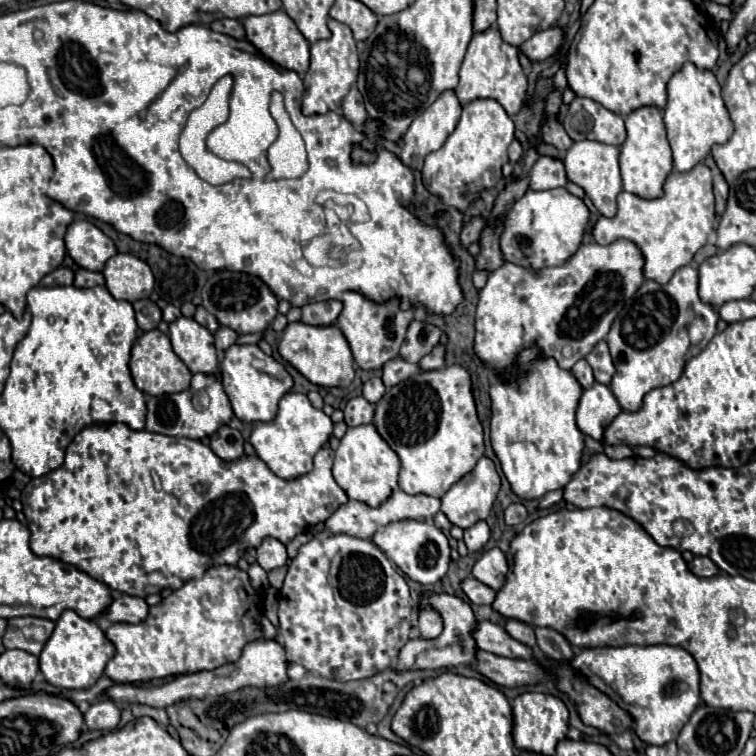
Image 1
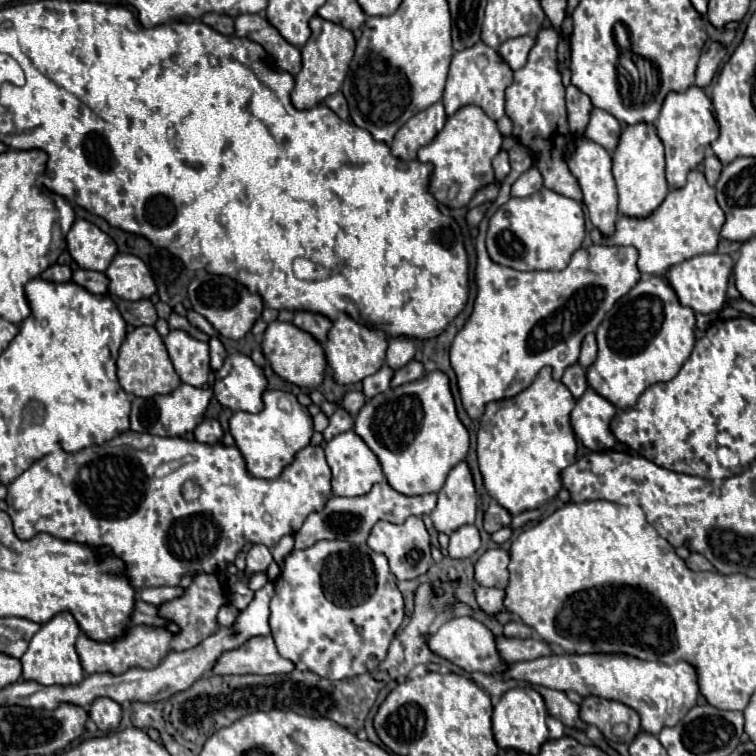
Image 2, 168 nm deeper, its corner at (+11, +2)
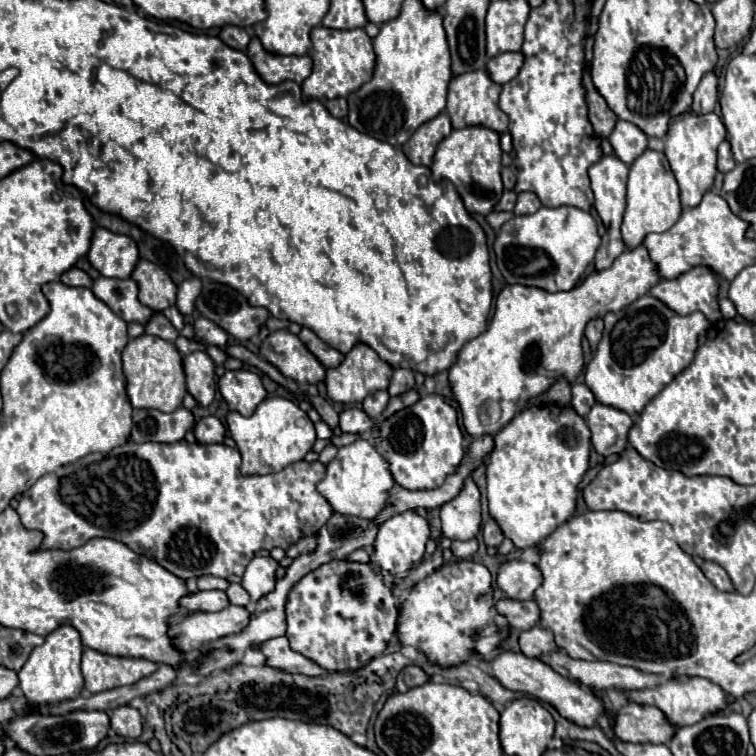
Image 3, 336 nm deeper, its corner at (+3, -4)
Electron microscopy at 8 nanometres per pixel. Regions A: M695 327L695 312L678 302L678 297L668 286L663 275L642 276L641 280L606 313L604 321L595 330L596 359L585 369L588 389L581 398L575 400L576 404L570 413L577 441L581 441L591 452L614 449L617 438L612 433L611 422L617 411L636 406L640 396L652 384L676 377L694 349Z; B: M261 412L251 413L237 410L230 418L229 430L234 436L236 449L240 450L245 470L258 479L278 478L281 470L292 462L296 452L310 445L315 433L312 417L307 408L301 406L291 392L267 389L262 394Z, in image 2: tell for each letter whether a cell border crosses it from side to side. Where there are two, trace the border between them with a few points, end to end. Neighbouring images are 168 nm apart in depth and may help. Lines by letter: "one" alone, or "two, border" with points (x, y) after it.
A: two, border (588, 387), (591, 387), (605, 397), (617, 410)
B: one

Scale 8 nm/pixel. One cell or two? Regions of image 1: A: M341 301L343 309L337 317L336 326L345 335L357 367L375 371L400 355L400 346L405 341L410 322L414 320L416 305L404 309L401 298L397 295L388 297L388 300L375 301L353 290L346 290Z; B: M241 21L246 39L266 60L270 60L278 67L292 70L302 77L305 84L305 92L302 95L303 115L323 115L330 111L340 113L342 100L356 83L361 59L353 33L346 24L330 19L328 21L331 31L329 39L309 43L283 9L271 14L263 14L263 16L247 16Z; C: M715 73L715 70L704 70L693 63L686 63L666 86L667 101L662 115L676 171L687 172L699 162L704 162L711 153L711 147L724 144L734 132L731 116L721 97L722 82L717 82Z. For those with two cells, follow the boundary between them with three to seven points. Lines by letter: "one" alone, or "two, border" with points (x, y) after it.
A: one
B: two, border (310, 43), (308, 68), (303, 77)
C: one

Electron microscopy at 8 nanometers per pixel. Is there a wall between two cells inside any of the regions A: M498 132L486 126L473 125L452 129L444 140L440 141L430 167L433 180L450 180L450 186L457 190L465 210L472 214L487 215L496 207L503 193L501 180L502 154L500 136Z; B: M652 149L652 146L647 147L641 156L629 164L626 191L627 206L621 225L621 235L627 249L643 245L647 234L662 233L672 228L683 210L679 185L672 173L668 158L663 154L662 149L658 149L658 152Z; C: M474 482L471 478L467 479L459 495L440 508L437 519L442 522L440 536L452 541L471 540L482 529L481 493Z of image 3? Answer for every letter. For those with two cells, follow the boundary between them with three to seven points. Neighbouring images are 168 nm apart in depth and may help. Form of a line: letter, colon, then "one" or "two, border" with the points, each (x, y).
A: one
B: one
C: one

